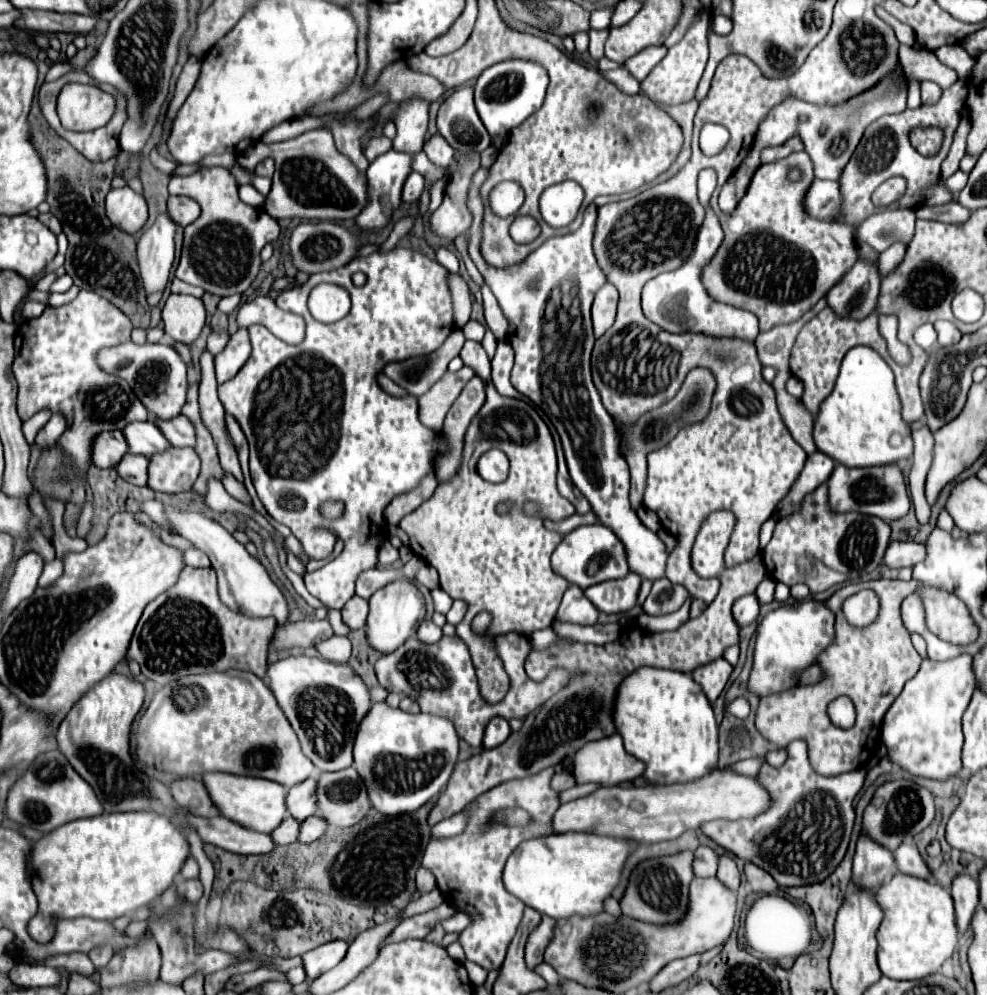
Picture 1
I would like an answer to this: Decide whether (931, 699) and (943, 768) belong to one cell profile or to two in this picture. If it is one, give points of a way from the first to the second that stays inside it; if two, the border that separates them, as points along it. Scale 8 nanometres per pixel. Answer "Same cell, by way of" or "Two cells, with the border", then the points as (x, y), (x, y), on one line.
Same cell, by way of (940, 750)

